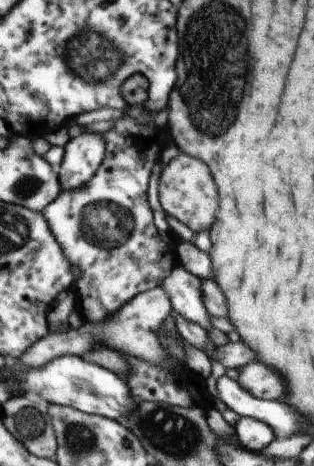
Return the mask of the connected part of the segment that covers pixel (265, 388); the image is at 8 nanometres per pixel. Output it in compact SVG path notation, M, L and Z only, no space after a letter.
M252 361L240 367L238 373L239 377L236 380L238 385L244 391L248 391L252 397L274 401L284 397L286 393L286 383L280 377L280 373L276 373L272 367L268 367L262 361Z

